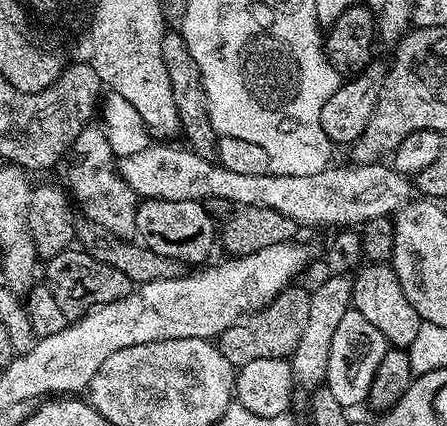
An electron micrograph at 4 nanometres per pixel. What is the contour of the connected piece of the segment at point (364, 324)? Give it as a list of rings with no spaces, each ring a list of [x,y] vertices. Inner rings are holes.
[[[349,307],[344,317],[341,317],[337,330],[333,333],[330,345],[329,365],[326,366],[325,386],[346,409],[366,400],[373,375],[381,363],[381,358],[389,344],[384,341],[380,332],[354,307]]]

